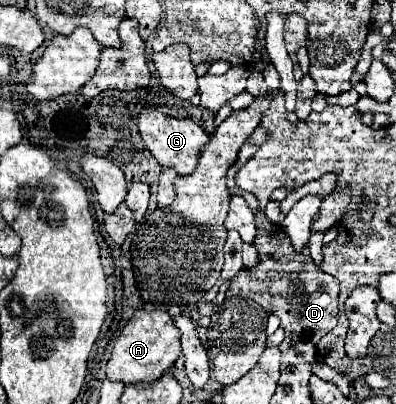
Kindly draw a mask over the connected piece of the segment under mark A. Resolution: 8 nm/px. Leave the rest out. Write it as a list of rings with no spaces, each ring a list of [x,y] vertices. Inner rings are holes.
[[[137,310],[115,340],[111,358],[107,362],[107,378],[123,384],[153,382],[165,374],[181,354],[181,334],[173,318],[163,310]]]

